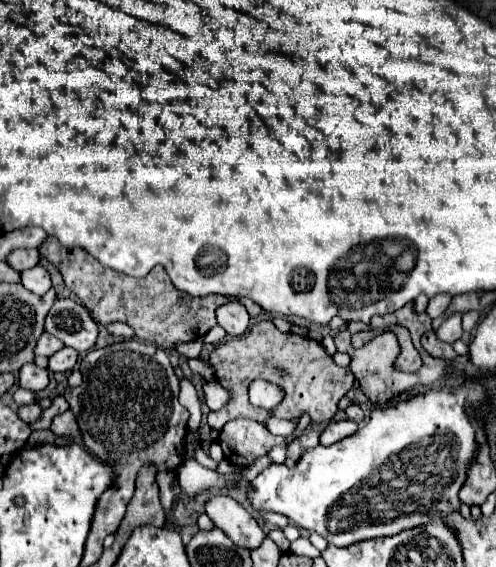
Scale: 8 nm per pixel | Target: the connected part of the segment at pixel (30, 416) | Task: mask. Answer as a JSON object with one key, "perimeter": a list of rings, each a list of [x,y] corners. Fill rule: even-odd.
{"perimeter":[[[38,403],[20,407],[20,409],[18,409],[18,415],[20,415],[22,421],[26,421],[26,423],[34,423],[34,421],[40,419],[40,415],[42,415],[42,407],[40,407]]]}

